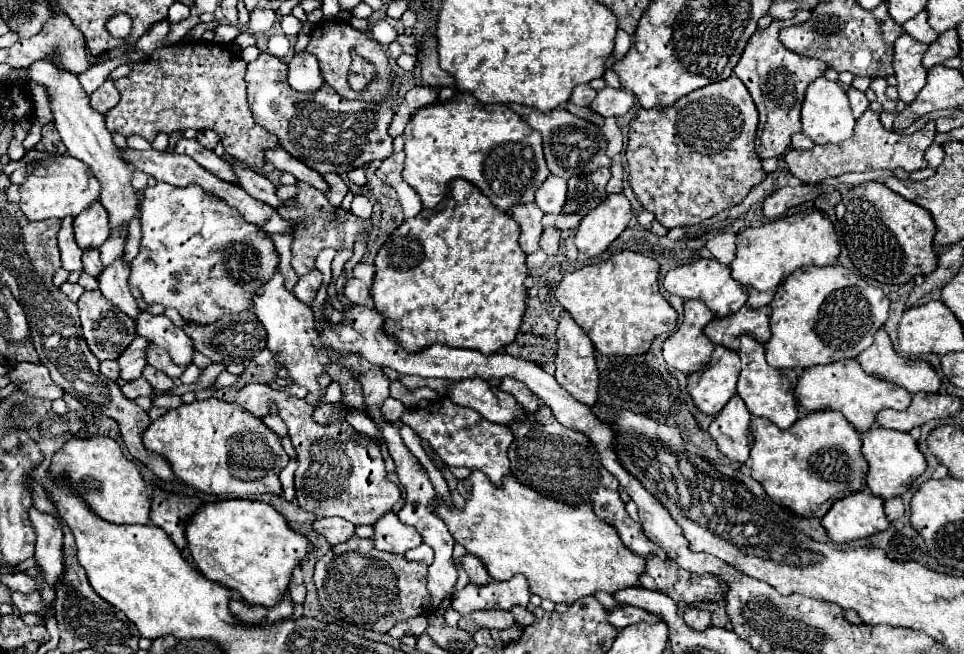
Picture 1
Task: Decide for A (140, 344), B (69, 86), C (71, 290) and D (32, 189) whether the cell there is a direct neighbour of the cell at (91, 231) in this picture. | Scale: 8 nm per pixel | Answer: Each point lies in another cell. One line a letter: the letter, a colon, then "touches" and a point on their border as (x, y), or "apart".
A: apart
B: touches (108, 222)
C: apart
D: touches (85, 208)

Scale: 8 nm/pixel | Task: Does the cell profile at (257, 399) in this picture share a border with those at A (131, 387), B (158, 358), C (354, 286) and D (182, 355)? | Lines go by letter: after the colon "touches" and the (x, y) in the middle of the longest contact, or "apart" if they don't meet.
A: apart
B: apart
C: apart
D: apart

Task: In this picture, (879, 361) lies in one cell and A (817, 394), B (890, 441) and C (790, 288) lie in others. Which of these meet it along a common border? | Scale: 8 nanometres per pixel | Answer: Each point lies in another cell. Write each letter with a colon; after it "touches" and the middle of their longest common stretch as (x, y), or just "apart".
A: touches (882, 378)
B: apart
C: touches (872, 342)

